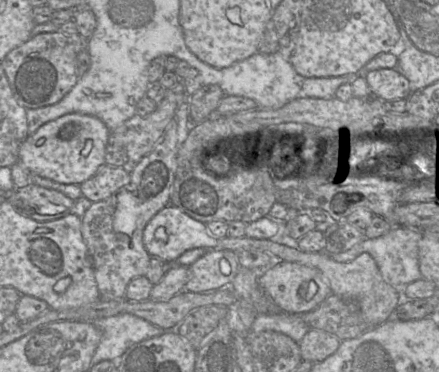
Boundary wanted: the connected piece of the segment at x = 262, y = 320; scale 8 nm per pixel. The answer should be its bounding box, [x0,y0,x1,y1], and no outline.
[250,312,311,343]

